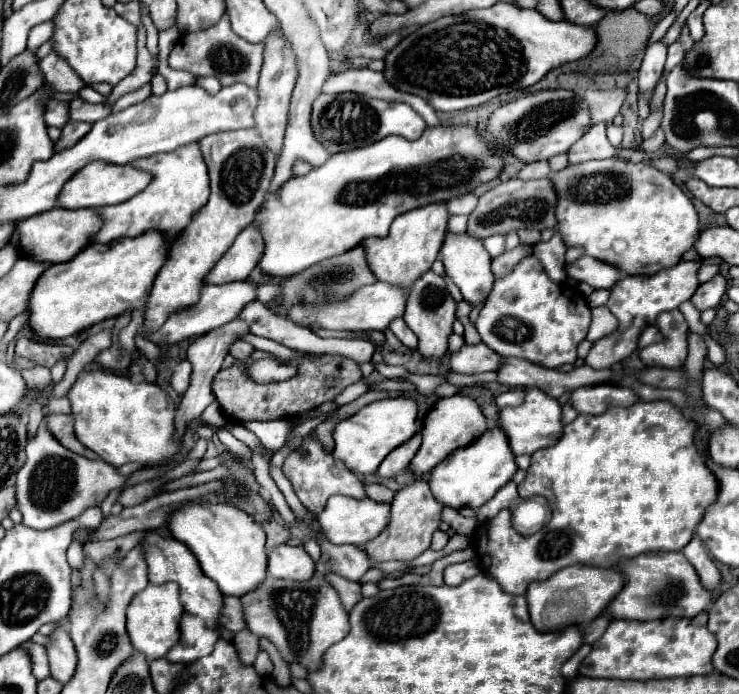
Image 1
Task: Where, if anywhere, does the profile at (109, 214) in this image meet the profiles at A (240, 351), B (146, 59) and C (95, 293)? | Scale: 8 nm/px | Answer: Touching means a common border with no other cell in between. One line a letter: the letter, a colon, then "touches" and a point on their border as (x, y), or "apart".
A: apart
B: apart
C: touches (133, 237)

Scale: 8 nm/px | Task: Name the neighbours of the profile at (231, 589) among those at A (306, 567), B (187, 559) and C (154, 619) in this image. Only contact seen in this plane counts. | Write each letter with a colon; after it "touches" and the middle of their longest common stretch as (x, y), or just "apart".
A: touches (267, 563)
B: touches (199, 564)
C: apart

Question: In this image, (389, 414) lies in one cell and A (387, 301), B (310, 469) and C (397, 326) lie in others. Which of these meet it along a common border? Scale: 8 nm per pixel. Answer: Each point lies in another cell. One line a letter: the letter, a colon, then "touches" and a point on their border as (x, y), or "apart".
A: apart
B: touches (345, 465)
C: apart

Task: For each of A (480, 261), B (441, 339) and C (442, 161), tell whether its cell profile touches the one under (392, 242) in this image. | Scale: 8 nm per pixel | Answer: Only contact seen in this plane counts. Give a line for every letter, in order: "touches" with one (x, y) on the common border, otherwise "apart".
A: touches (441, 245)
B: touches (419, 277)
C: touches (399, 215)

